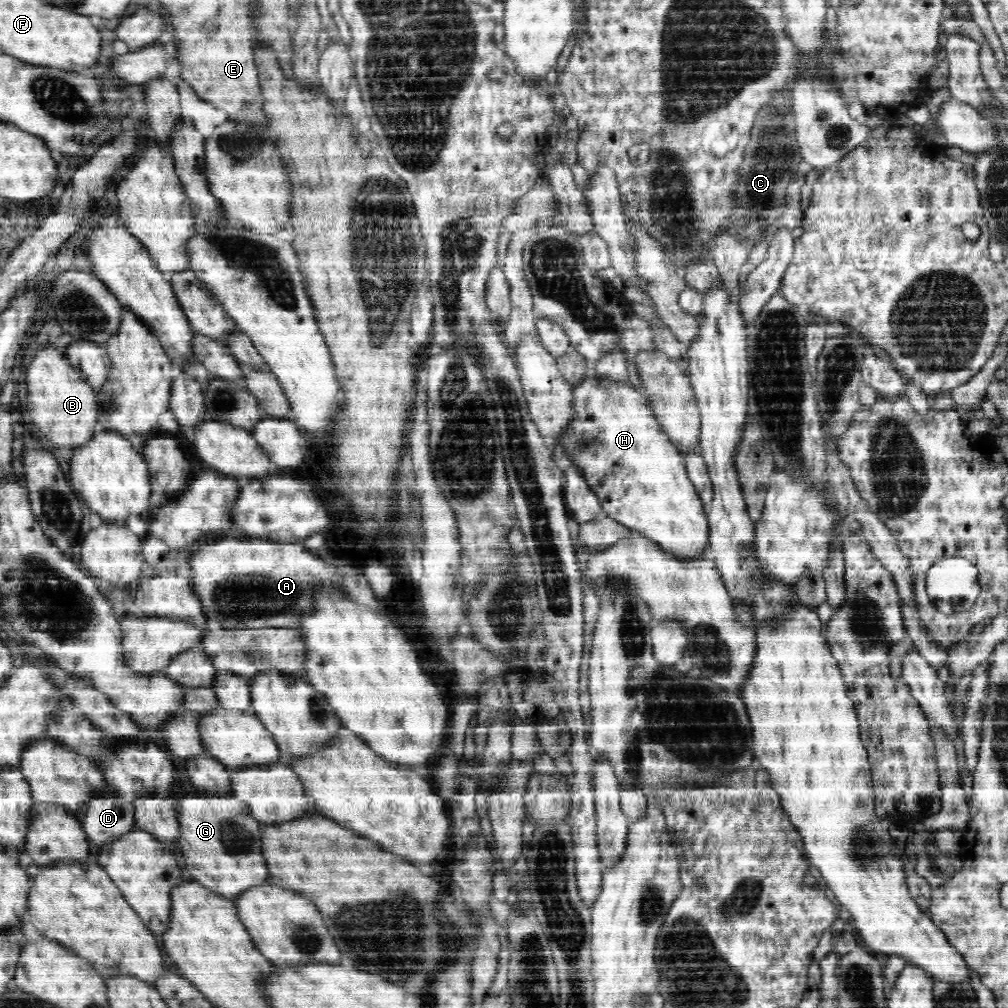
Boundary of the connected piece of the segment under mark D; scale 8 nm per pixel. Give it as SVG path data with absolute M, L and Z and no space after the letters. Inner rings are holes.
M115 794L106 798L96 798L86 806L88 810L80 812L84 818L79 818L84 832L94 846L110 844L134 832L135 814L133 802L124 801Z

